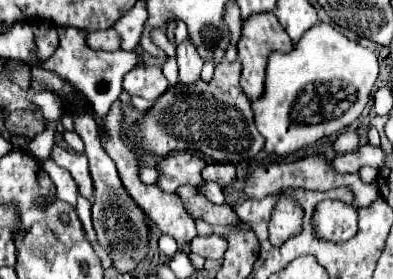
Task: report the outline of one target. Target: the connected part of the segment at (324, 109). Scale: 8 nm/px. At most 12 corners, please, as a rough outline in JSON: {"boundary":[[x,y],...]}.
{"boundary":[[319,22],[251,100],[283,156],[361,116],[377,56]]}

